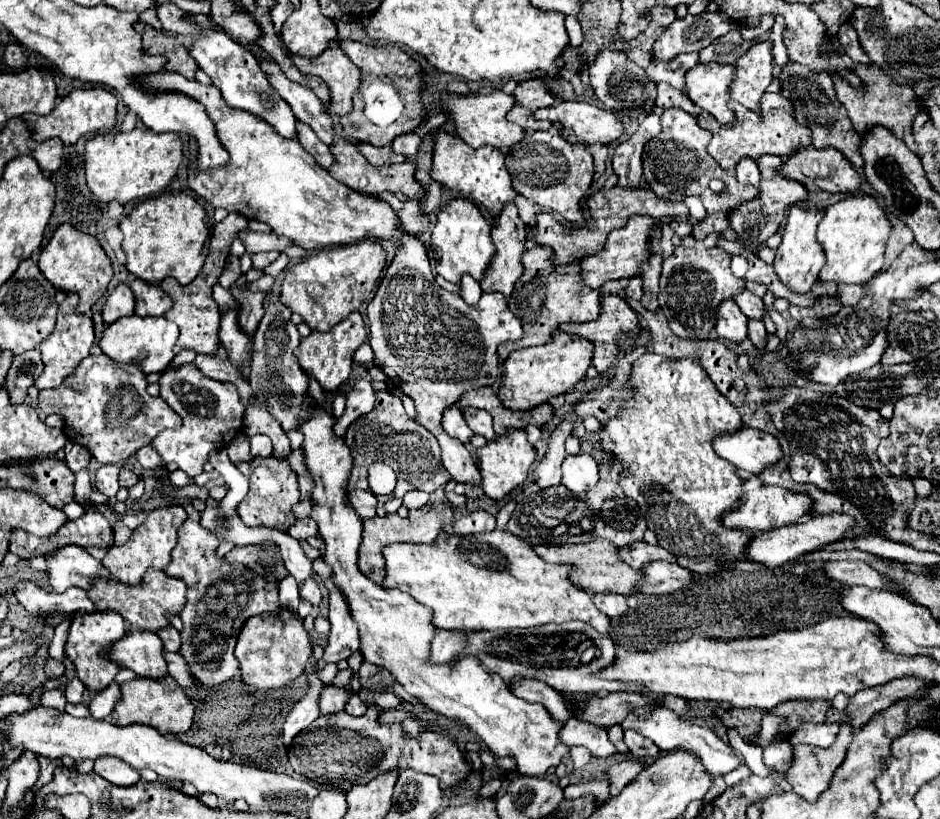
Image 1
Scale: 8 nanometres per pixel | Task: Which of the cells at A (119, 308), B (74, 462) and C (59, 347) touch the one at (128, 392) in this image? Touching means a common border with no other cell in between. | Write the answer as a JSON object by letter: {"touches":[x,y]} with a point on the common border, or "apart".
{"A":"apart","B":{"touches":[83,446]},"C":{"touches":[67,376]}}

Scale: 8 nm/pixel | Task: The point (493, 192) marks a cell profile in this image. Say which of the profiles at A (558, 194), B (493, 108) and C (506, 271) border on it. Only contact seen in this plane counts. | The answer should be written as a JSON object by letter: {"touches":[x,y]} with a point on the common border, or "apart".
{"A":{"touches":[509,174]},"B":{"touches":[479,146]},"C":{"touches":[502,208]}}

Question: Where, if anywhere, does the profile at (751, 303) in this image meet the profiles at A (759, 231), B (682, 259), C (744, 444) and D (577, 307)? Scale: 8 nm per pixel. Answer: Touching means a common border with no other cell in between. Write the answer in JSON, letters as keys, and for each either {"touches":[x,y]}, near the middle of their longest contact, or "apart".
{"A":"apart","B":{"touches":[739,291]},"C":"apart","D":"apart"}

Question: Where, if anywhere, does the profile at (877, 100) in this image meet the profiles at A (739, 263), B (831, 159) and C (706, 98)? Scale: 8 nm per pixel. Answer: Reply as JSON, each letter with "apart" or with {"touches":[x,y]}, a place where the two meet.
{"A":"apart","B":"apart","C":"apart"}

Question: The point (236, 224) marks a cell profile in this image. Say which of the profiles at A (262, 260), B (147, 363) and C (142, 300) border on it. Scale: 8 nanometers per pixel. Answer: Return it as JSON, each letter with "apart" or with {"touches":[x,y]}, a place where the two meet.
{"A":"apart","B":{"touches":[178,330]},"C":{"touches":[168,296]}}

